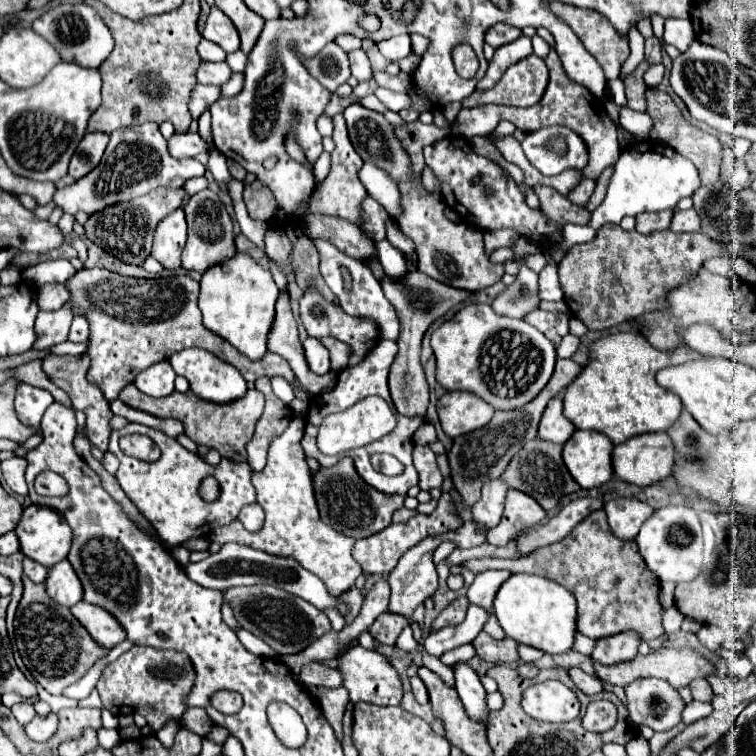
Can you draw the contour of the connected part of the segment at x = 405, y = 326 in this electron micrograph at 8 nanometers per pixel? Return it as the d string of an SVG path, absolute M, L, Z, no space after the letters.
M407 272L403 280L391 280L389 276L383 276L381 280L383 292L387 300L395 306L395 312L401 320L401 330L397 338L399 352L391 364L389 372L389 392L393 398L393 404L399 414L403 416L425 416L427 414L427 404L429 404L429 388L425 380L425 372L421 366L421 340L431 322L435 322L439 316L443 316L451 306L457 306L473 296L473 292L463 292L459 288L451 288L443 282L431 280L429 276L423 276L423 272Z

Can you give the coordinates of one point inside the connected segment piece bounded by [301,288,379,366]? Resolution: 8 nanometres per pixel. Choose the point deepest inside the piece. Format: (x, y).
(321, 319)

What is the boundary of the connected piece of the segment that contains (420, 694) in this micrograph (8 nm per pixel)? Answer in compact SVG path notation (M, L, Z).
M411 678L411 688L413 688L413 696L415 696L415 700L417 700L419 704L427 704L427 702L429 702L425 684L423 684L419 678Z

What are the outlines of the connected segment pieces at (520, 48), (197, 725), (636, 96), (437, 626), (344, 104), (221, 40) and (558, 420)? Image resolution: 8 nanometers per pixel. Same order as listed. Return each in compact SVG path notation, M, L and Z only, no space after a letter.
M519 36L519 38L513 40L511 44L505 44L505 46L497 48L497 50L495 50L495 56L493 56L493 60L491 60L491 64L489 64L489 70L485 72L485 76L483 76L483 78L479 80L479 84L477 84L477 90L489 90L489 88L493 88L493 86L499 82L501 74L503 74L511 64L523 60L523 58L529 56L531 52L533 52L533 48L531 48L531 38L527 38L527 36Z
M189 708L183 716L181 716L181 726L199 734L199 736L205 736L209 730L211 730L211 720L207 714L201 714L201 708Z
M643 60L643 62L637 66L637 70L623 80L623 82L625 82L625 94L627 94L626 106L627 108L631 108L631 110L645 112L645 108L647 108L647 100L645 100L645 90L647 90L647 86L645 86L645 82L643 82L643 74L647 72L647 68L649 68L649 62Z
M467 596L455 598L455 600L453 600L453 602L435 618L435 622L431 624L431 632L441 630L441 628L445 628L445 626L457 626L457 624L461 624L461 622L465 620L467 606L469 606Z
M353 92L347 97L339 97L336 93L333 93L330 102L325 108L324 114L333 117L340 112L342 113L356 101L359 103L359 98Z
M211 6L211 14L207 18L207 26L203 30L203 38L215 42L221 46L227 54L239 50L239 34L237 28L231 24L225 12L221 12L217 6Z
M551 398L541 416L537 438L543 438L555 444L565 444L573 432L575 432L575 426L563 416L563 402L559 398Z

